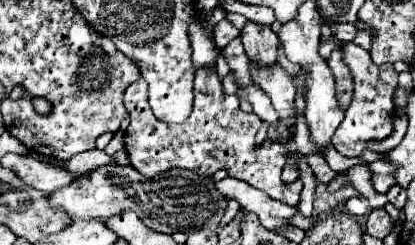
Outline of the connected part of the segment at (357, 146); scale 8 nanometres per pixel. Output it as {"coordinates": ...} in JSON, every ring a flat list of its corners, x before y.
{"coordinates":[[344,44,344,60,354,76,354,98,352,104,346,110,346,118,338,126,338,130,332,136,334,148,342,156,360,156,366,150,366,144,370,140,384,140,394,130,394,90,398,88,398,72,392,64,376,66,370,58,370,52,362,50,356,44]]}

